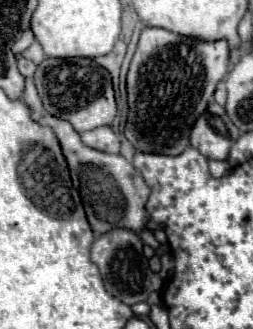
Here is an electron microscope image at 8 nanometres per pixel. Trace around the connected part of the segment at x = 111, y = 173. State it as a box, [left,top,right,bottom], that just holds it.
[40,115,150,235]

